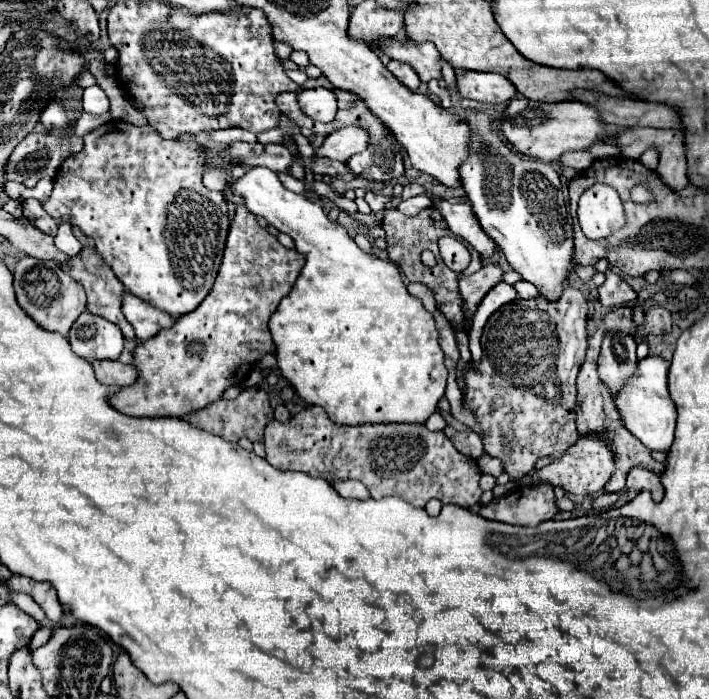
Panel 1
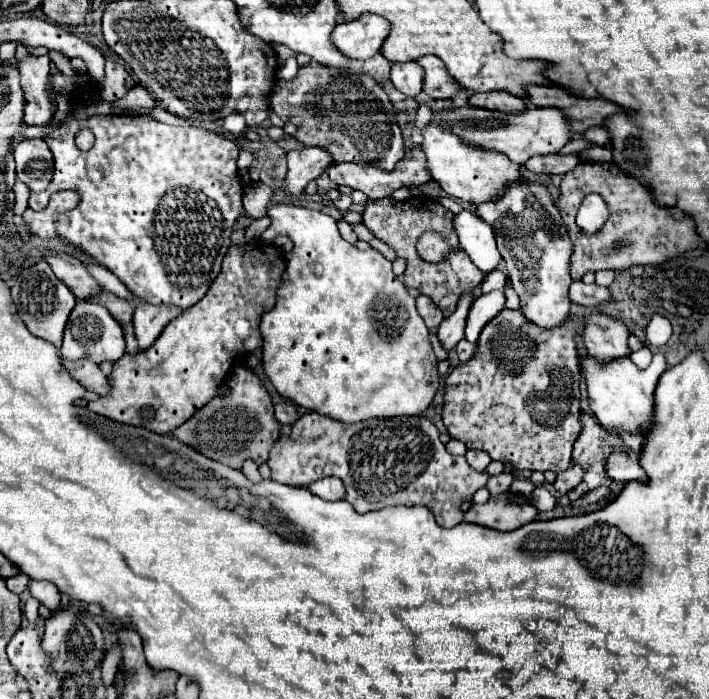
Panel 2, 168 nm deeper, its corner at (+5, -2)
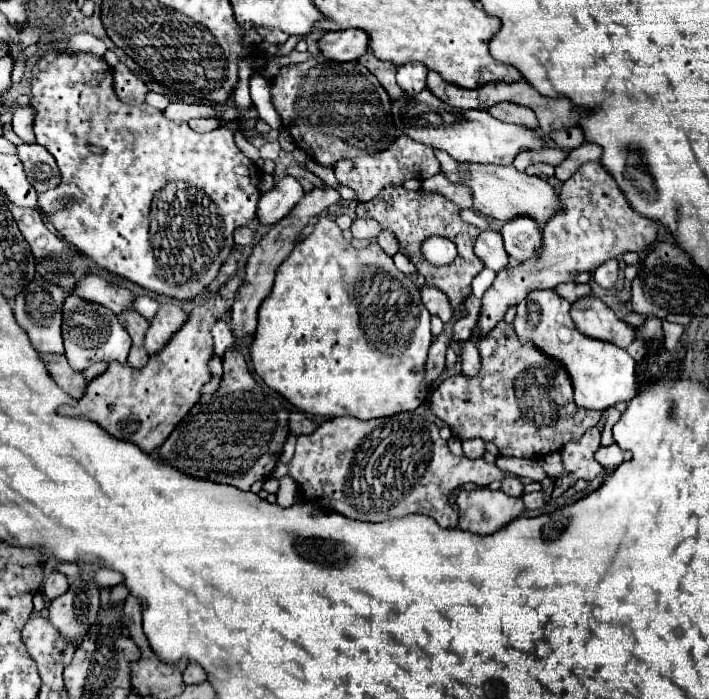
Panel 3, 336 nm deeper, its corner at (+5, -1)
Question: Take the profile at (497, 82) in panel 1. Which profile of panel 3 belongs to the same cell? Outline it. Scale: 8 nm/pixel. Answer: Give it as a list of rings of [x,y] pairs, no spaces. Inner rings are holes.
[[[500,103],[494,105],[494,109],[488,109],[488,113],[504,123],[512,123],[512,125],[522,125],[526,129],[540,129],[536,115],[532,113],[532,109],[520,107],[520,105],[512,105],[512,103]]]

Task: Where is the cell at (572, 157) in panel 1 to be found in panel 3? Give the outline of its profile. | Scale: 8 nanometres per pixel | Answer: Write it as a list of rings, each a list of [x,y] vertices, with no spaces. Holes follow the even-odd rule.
[[[538,163],[538,165],[530,165],[524,173],[528,173],[528,175],[540,175],[540,177],[552,177],[554,175],[554,167]]]

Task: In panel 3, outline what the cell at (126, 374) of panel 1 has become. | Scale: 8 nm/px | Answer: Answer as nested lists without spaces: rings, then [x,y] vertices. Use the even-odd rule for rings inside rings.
[[[40,355],[40,359],[46,363],[46,369],[50,373],[50,377],[56,381],[56,385],[60,389],[64,389],[64,393],[68,393],[74,399],[80,399],[80,395],[84,393],[88,381],[82,377],[82,373],[76,373],[64,355]]]

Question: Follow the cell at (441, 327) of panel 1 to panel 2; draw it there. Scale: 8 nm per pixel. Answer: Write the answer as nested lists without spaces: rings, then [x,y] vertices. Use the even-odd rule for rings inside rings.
[[[418,296],[416,298],[416,308],[418,308],[418,314],[424,318],[426,326],[436,332],[436,328],[440,326],[440,322],[444,318],[442,312],[440,312],[440,308],[428,296]]]

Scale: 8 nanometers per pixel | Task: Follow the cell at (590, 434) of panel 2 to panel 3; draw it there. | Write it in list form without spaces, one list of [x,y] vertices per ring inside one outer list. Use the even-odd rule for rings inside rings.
[[[592,427],[578,441],[570,441],[560,449],[564,461],[564,477],[554,485],[552,497],[560,497],[578,479],[592,481],[604,475],[604,467],[594,459],[598,447],[600,447],[600,431]]]

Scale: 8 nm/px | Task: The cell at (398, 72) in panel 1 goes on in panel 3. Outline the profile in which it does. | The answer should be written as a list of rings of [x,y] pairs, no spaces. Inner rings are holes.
[[[406,63],[402,67],[398,67],[398,85],[406,91],[406,93],[420,93],[426,87],[426,75],[428,69],[420,63]]]

